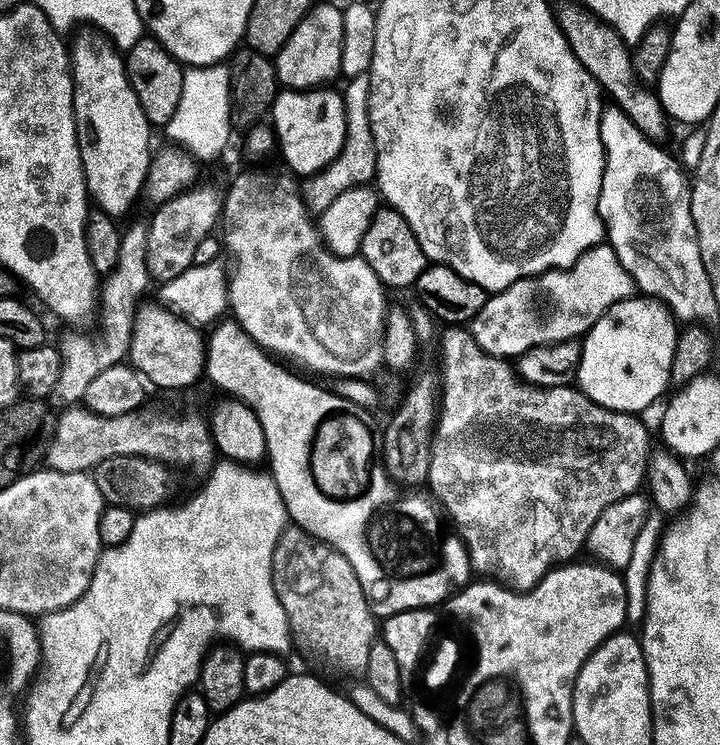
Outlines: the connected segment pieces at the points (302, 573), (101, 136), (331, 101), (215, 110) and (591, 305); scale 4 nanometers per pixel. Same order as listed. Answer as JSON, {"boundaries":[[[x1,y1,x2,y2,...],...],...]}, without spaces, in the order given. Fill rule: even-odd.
{"boundaries":[[[289,526,274,550,272,581,278,602,282,602,282,610,286,610,288,615,288,626,292,629,293,637,299,643,301,640,310,651,317,652,326,663,352,676,363,674,370,662,370,646,378,642,378,617,362,590,362,582,358,582,358,574,354,574,354,566,350,566,350,562,346,562,338,550,314,539,301,528]],[[95,30,81,31,76,38,76,45,73,43,70,48,74,110,88,195,99,211,121,218,135,206,139,196,141,199,148,183,154,129,146,114,142,114,142,102,138,102,134,86,130,86,125,57,116,45]],[[336,90,297,92,281,91,270,113,270,124,276,134,278,152,288,163,287,171,300,178,316,176,338,158,346,142,346,106]],[[224,64,212,68,188,68,184,74,182,103,166,129,171,143,196,157,197,161,216,160,234,137,232,126,232,74]],[[605,242,599,244,597,248,592,248,584,255,581,260,573,266,573,268,563,268,557,272,547,272,541,276,535,276,529,280,523,280,522,282,516,282,514,286,510,286,510,290,505,292,498,292,489,295,486,302,486,310,482,310,482,314,478,314,478,318,472,321,470,325,470,331,472,336,478,342,478,346,486,354,491,356,498,356,501,358,519,358,524,356,528,351,534,350,536,347,550,347,552,345,566,343,568,341,579,341,581,338,587,336,589,330,595,326,602,319,603,316,608,313,611,308,618,306,624,300,631,300,634,296,634,285,630,274,622,266,622,262,618,262,618,254,613,250,612,245]]]}

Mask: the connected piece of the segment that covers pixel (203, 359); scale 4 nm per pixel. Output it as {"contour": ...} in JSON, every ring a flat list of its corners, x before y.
{"contour":[[145,303,136,314,130,364,153,388,180,392,203,381,208,367,208,342,197,325,159,303]]}

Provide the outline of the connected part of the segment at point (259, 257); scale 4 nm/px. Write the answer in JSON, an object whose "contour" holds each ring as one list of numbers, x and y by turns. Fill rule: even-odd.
{"contour":[[244,172,232,184,232,189,227,190,224,199,222,230,228,235,228,244,226,240,226,252,232,255,232,268,230,264,230,279,228,282,228,303,230,305,231,315,236,323,242,326,242,330,246,330,246,334,253,340,259,348,263,348,265,352,273,357,279,358,281,361,293,360,296,364,301,364,304,368,309,368,312,372,321,372,328,378,342,378,342,370,334,368,334,364,338,364,338,360,334,358,334,354,330,354,330,350,326,350,326,346,322,346,322,342,318,342,318,338,314,338,314,330,310,330,310,326,306,322,306,314,302,314,300,303,296,297,296,289,292,279,292,267,294,260,298,258,298,254,302,254,304,248,309,248,311,244,317,244,322,239,317,221,314,219,313,213,307,204,304,203,301,185,291,175,275,176,272,172]]}

